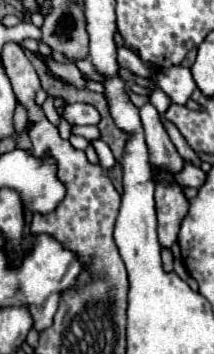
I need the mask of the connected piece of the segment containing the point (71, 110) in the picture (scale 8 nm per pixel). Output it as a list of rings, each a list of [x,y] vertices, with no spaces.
[[[84,103],[66,105],[60,115],[70,125],[96,125],[100,121],[100,113],[92,105],[84,105]]]

